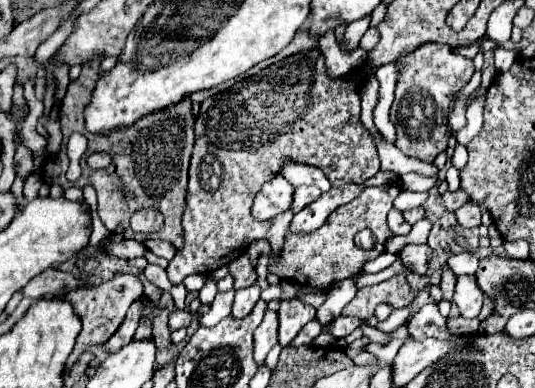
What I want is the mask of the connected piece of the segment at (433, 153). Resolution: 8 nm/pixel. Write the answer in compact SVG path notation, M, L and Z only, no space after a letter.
M432 42L420 46L414 54L400 58L398 64L402 66L402 74L396 84L396 98L390 108L390 122L396 126L394 144L406 156L432 164L434 158L448 148L446 142L450 136L450 128L444 112L448 110L450 96L470 82L474 74L474 64L472 60L454 54L450 46Z

